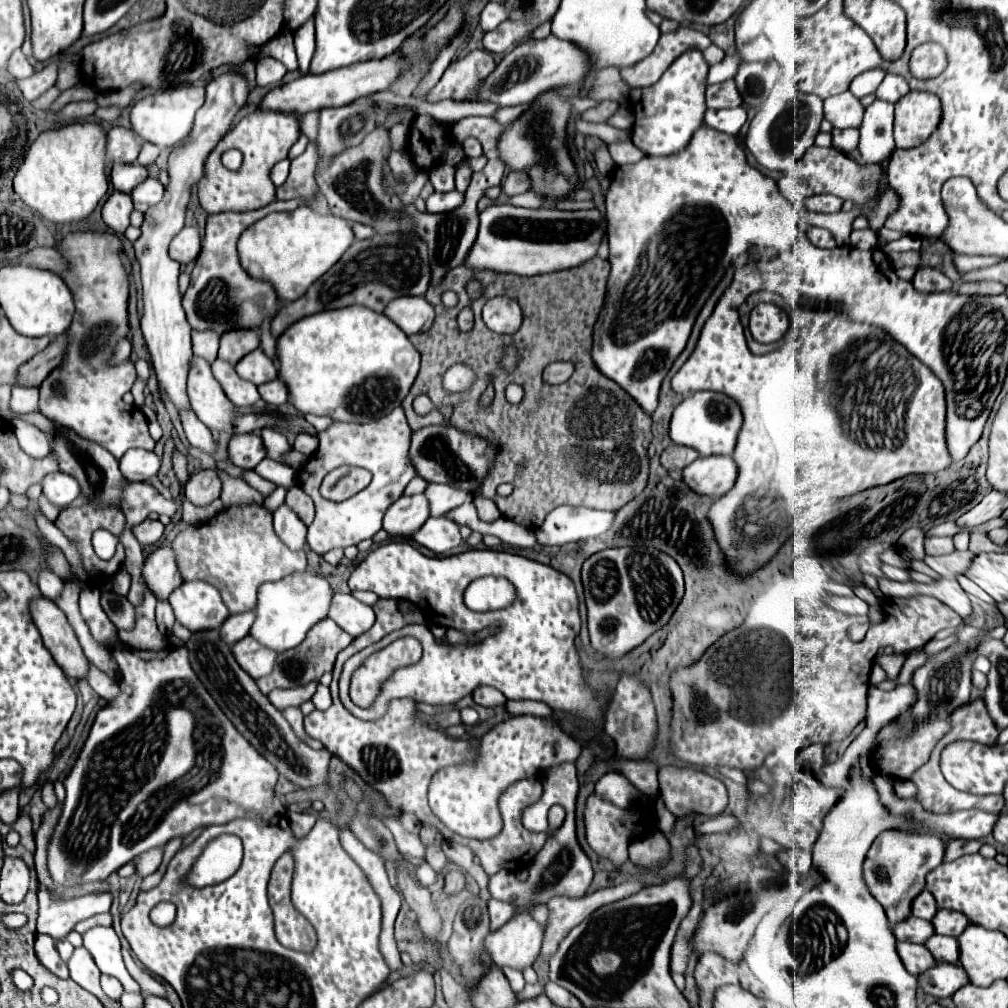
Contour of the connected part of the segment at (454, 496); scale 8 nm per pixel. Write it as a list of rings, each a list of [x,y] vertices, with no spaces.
[[[428,484],[424,490],[424,496],[430,504],[430,516],[442,516],[450,508],[458,508],[464,502],[470,502],[472,496],[464,490],[450,488],[446,484]]]

